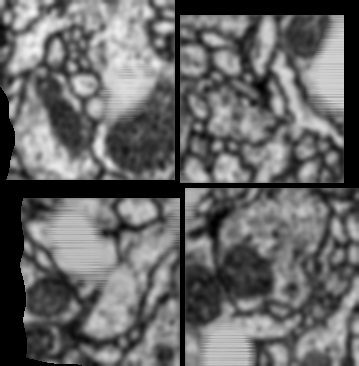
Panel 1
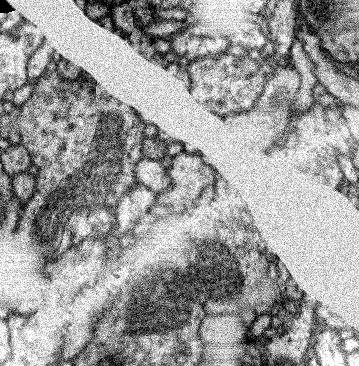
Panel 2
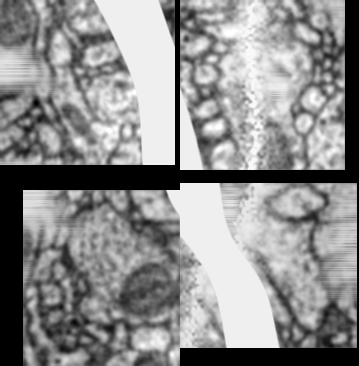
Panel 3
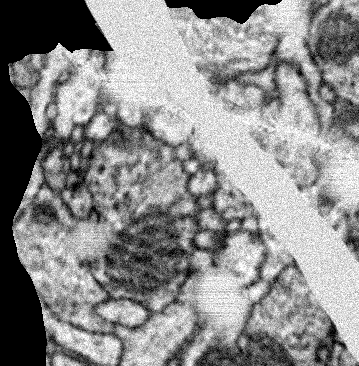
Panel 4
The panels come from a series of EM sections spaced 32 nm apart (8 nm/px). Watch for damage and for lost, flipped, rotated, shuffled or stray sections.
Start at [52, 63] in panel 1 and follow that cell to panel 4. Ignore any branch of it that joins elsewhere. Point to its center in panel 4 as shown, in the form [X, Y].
[58, 170]

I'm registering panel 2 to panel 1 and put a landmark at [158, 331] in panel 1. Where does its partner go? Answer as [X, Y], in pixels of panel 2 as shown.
[97, 350]

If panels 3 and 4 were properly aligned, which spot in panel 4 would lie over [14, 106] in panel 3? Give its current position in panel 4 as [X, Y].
[358, 129]

